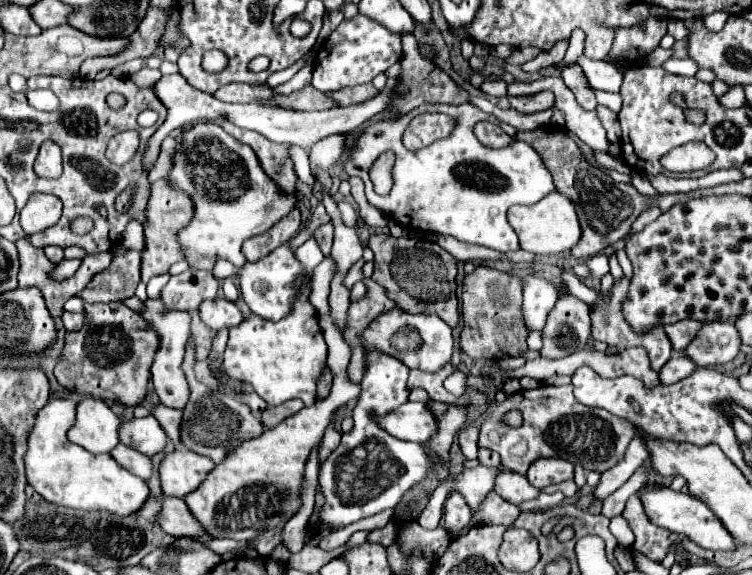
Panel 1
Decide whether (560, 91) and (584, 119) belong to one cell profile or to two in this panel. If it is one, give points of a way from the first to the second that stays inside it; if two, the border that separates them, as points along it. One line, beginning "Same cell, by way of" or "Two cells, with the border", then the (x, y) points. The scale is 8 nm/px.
Same cell, by way of (570, 108)

